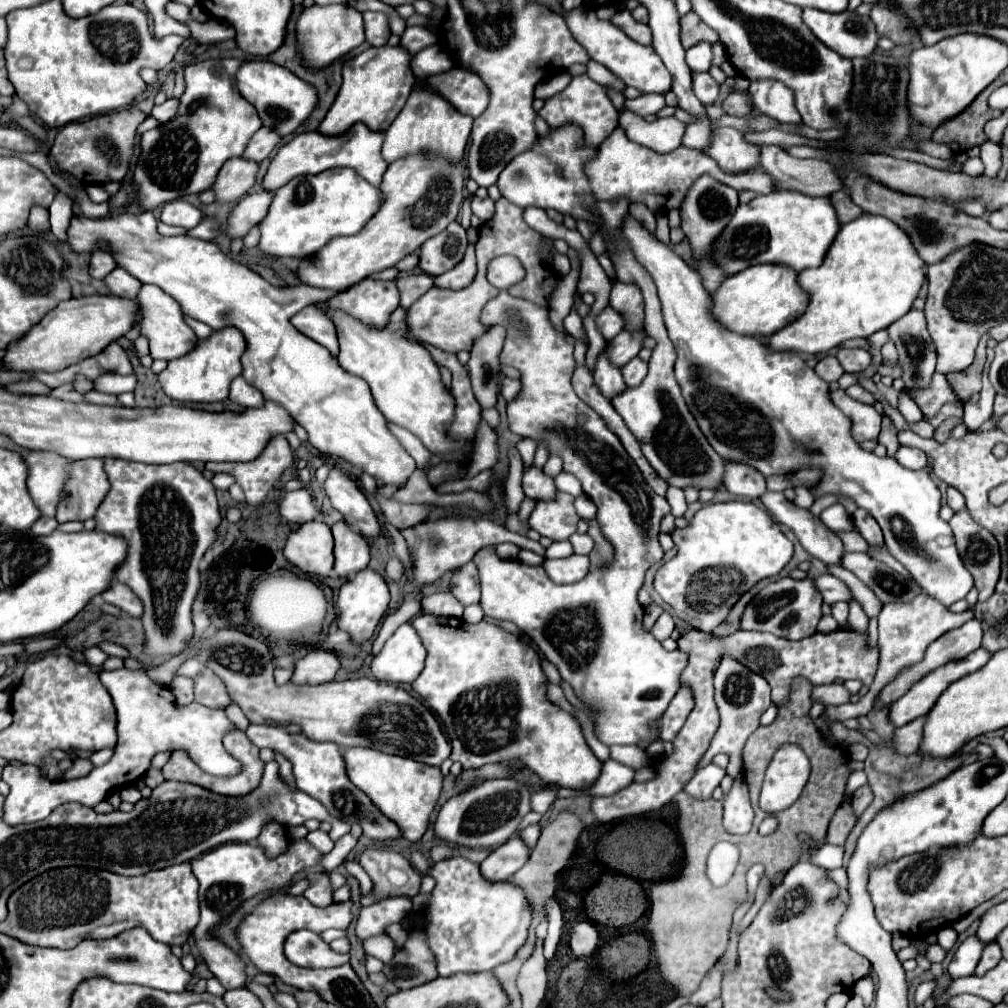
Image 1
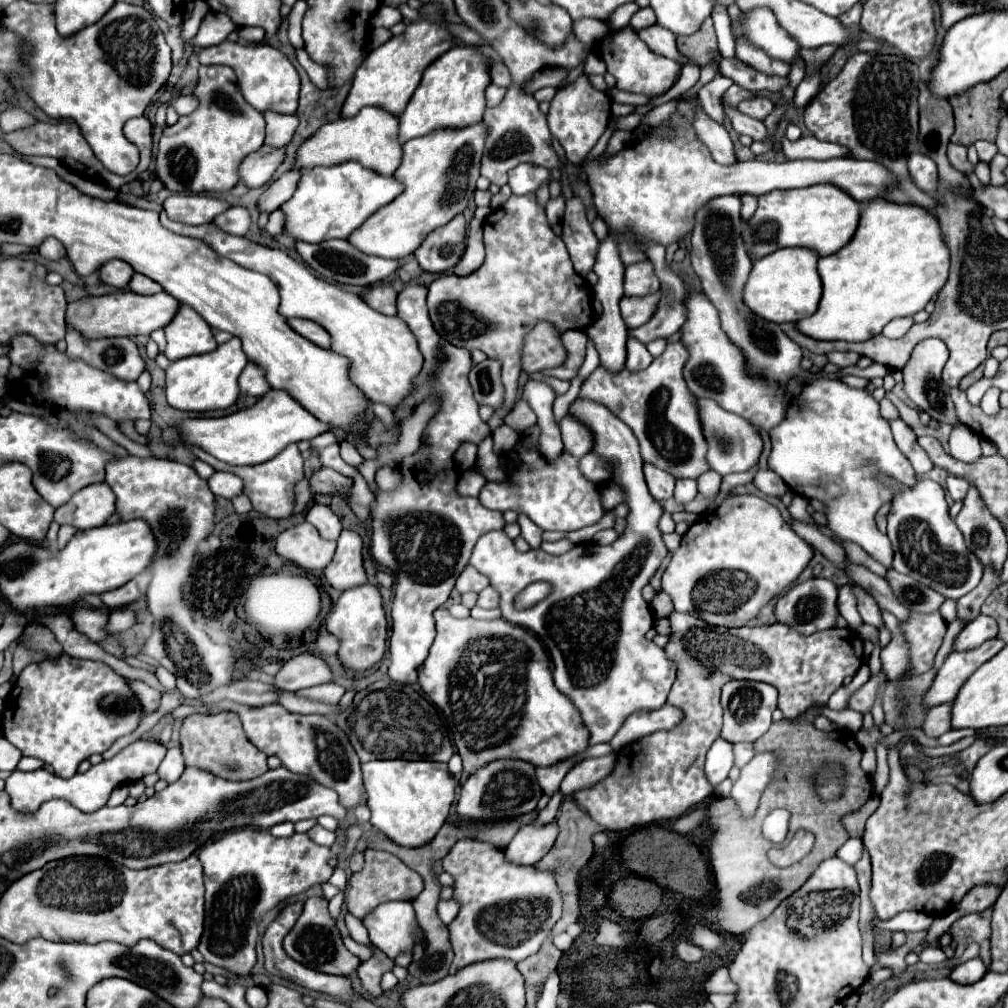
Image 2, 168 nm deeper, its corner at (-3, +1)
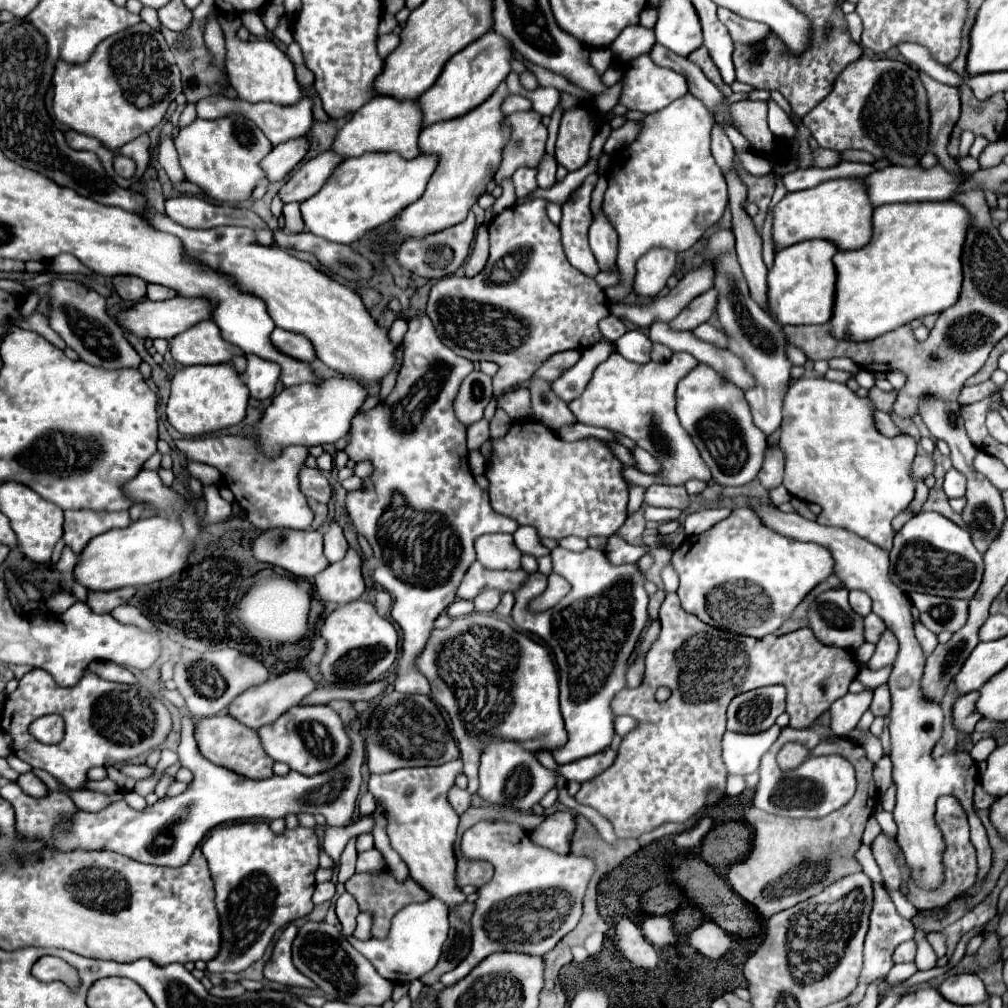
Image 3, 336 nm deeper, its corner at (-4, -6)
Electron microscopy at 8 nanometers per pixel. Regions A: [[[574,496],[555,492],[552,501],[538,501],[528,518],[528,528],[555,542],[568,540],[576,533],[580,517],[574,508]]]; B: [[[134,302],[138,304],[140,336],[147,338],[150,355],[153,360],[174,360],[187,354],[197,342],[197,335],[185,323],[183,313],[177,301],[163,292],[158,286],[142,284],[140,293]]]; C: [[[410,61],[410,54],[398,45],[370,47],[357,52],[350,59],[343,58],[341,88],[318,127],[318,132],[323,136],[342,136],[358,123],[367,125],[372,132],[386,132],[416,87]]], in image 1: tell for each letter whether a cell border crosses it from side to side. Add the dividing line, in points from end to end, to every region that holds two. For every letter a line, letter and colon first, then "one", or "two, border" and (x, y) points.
A: one
B: one
C: one

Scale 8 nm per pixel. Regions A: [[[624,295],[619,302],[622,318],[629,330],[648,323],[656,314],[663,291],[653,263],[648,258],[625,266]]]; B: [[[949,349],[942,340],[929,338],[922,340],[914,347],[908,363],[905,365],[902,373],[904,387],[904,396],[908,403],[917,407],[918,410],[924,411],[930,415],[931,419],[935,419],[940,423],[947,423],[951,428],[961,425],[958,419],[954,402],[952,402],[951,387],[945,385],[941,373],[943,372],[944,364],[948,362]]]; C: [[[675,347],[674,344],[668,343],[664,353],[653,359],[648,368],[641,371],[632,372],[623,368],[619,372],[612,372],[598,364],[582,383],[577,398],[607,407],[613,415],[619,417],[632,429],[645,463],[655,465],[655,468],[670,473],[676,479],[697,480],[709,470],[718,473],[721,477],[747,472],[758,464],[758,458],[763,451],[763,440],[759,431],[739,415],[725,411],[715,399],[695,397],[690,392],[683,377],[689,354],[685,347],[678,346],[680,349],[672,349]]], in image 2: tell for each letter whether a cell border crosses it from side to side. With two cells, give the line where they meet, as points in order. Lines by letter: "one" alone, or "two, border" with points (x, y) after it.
A: two, border (660, 290), (641, 296), (625, 296)
B: one
C: two, border (695, 397), (694, 404), (699, 418), (701, 433), (707, 445), (705, 460), (709, 469)

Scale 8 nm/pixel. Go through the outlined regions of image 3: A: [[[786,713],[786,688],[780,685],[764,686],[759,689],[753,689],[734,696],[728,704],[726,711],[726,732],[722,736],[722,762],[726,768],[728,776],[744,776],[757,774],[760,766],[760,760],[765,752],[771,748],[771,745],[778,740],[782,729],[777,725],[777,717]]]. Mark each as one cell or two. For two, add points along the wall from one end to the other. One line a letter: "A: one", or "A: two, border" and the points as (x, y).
A: two, border (775, 723), (764, 731), (752, 734), (726, 731)

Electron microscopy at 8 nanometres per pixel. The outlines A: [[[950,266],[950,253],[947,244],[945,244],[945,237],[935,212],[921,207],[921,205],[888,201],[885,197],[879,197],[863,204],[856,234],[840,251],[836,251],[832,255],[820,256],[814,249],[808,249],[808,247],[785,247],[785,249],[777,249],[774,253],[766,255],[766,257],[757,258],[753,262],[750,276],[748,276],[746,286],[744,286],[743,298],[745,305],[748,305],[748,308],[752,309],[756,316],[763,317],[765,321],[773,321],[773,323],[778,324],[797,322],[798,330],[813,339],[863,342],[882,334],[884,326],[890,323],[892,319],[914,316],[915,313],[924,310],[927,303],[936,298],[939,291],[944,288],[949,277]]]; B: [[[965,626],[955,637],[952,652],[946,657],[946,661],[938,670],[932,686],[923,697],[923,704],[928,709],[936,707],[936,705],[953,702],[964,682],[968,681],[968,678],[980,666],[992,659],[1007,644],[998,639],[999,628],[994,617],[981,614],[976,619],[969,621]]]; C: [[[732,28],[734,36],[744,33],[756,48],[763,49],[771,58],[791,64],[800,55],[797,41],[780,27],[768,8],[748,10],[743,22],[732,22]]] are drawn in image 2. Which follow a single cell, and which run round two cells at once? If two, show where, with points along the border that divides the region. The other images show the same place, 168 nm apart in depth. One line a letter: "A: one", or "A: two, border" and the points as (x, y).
A: two, border (821, 256), (817, 261), (817, 270), (822, 286), (818, 306), (812, 314), (797, 322)
B: two, border (997, 636), (987, 638), (973, 648), (962, 651), (953, 650)
C: one

